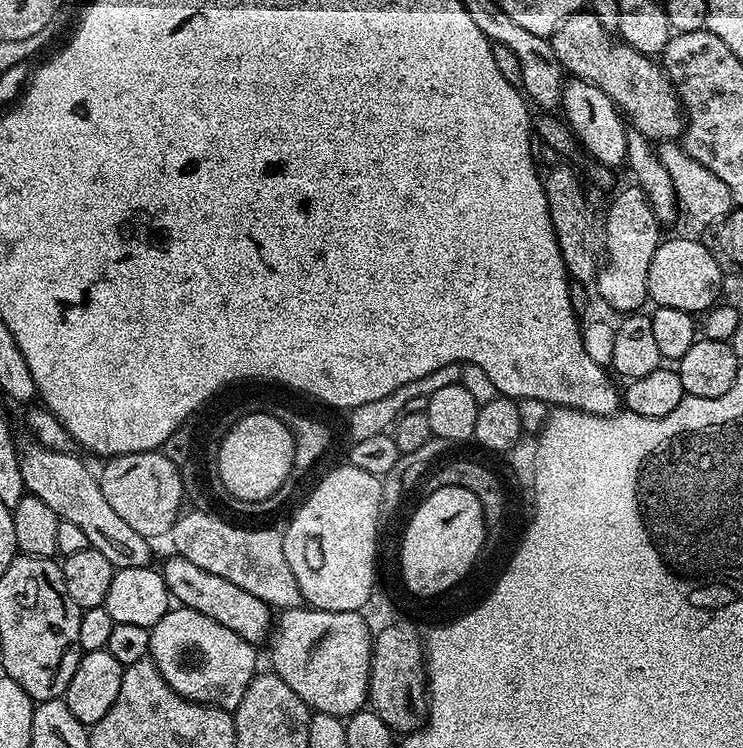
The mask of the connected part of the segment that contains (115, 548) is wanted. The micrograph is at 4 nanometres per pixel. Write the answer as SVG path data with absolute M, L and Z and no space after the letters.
M32 442L28 449L20 452L20 469L25 489L31 495L42 498L50 510L66 522L74 522L86 534L88 547L98 550L111 562L113 569L147 568L153 563L148 549L149 537L138 534L124 519L114 514L110 502L106 502L95 471L91 472L71 451L57 452L53 448Z

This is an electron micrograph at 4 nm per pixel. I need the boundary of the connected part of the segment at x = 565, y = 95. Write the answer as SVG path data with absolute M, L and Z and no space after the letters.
M568 78L564 81L560 99L563 119L571 128L579 147L585 148L593 156L597 165L609 170L623 165L627 158L626 120L616 104L596 85L580 79Z

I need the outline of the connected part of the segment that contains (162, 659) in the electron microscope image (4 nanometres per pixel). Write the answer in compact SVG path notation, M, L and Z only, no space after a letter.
M172 606L152 627L148 655L158 666L164 681L179 696L196 704L213 704L216 708L234 710L238 702L242 702L242 694L246 694L252 677L257 675L256 652L257 649L250 642L246 642L246 638L238 638L238 634L234 634L234 630L226 630L226 626L218 626L214 618L206 618L206 614L198 614L198 610Z

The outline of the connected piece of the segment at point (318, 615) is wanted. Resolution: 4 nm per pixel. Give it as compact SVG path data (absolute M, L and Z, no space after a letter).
M301 606L285 608L279 613L271 637L271 671L276 673L302 702L306 702L312 712L321 712L347 718L368 704L368 683L370 682L370 662L372 661L373 633L368 633L368 624L360 612L327 612L321 608Z

